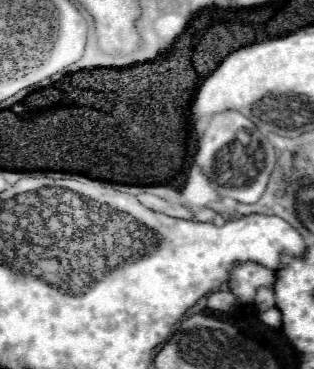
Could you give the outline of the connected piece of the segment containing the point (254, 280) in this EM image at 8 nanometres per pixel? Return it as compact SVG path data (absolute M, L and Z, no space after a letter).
M241 262L233 266L227 284L241 304L253 304L257 288L259 286L273 288L273 282L275 282L273 270L255 262Z

